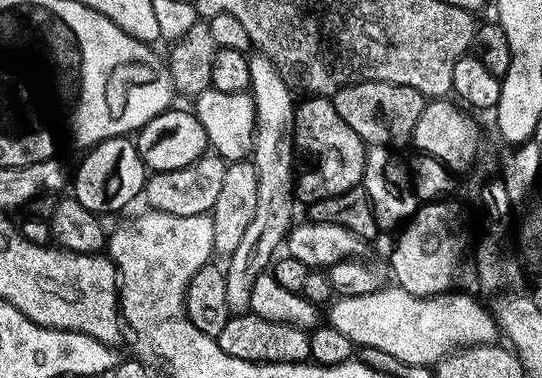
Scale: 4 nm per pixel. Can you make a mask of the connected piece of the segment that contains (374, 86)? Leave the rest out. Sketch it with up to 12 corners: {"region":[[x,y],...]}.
{"region":[[349,83],[331,98],[369,145],[408,144],[426,96]]}

